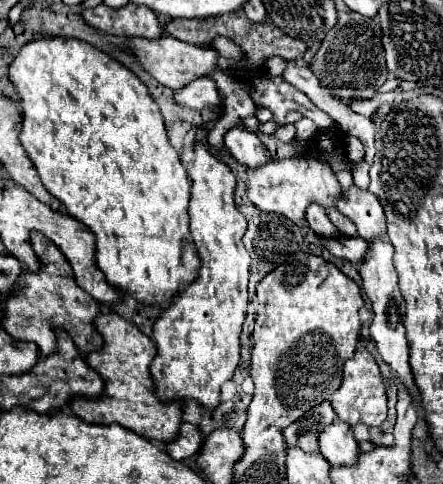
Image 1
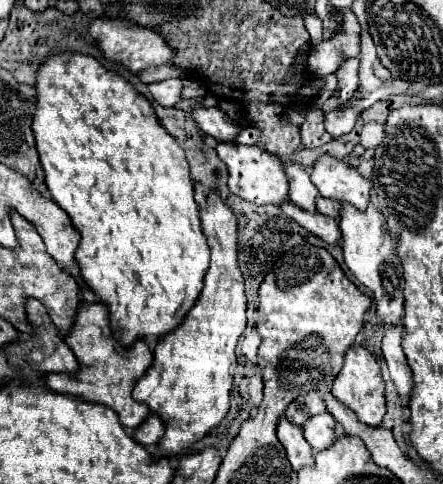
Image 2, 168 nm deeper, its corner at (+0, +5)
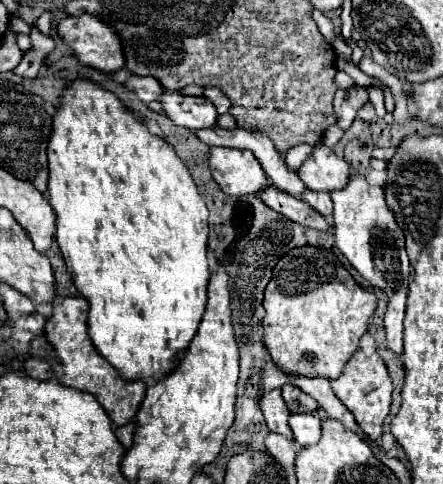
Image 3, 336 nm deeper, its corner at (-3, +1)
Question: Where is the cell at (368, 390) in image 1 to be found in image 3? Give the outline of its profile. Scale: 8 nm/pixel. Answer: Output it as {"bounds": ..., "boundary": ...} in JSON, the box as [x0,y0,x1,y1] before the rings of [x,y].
{"bounds":[330,350,392,442],"boundary":[[[356,350],[354,356],[348,360],[340,378],[332,380],[330,384],[340,402],[354,414],[358,426],[368,436],[368,440],[376,442],[382,436],[382,422],[390,412],[390,400],[392,400],[392,382],[384,360],[378,354],[364,356],[362,350]]]}

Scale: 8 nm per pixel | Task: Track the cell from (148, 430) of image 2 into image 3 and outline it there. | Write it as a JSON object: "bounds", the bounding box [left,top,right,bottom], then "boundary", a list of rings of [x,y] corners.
{"bounds":[116,422,136,448],"boundary":[[[128,422],[124,428],[116,428],[116,436],[118,436],[118,440],[126,448],[132,448],[132,444],[134,444],[134,432],[136,432],[136,424],[132,424],[132,422]]]}

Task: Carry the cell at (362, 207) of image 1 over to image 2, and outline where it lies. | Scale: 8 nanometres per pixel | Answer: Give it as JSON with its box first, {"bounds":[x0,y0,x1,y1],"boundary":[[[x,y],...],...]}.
{"bounds":[311,154,371,210],"boundary":[[[323,154],[313,162],[311,182],[317,186],[321,196],[349,202],[363,210],[371,200],[371,182],[361,178],[355,168],[347,162]]]}

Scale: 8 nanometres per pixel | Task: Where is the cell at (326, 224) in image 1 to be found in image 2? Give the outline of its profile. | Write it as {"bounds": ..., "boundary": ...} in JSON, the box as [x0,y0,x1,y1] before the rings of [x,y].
{"bounds":[279,158,319,212],"boundary":[[[279,158],[279,160],[281,164],[285,164],[285,176],[289,180],[289,200],[303,210],[315,212],[315,198],[319,192],[309,180],[309,174],[305,172],[305,168],[285,158]]]}

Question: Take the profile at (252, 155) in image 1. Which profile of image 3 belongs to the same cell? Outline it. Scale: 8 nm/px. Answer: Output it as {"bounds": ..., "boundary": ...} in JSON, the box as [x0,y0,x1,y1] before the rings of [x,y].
{"bounds":[160,90,218,130],"boundary":[[[164,90],[160,102],[164,104],[166,116],[182,128],[202,130],[218,124],[218,112],[214,104],[204,96],[180,96],[178,92]]]}

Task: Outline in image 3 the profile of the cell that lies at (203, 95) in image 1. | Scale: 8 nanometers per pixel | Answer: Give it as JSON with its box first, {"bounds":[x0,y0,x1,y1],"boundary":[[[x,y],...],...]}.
{"bounds":[126,76,164,104],"boundary":[[[134,76],[126,82],[126,88],[132,90],[144,104],[158,100],[164,94],[164,86],[152,76]]]}

